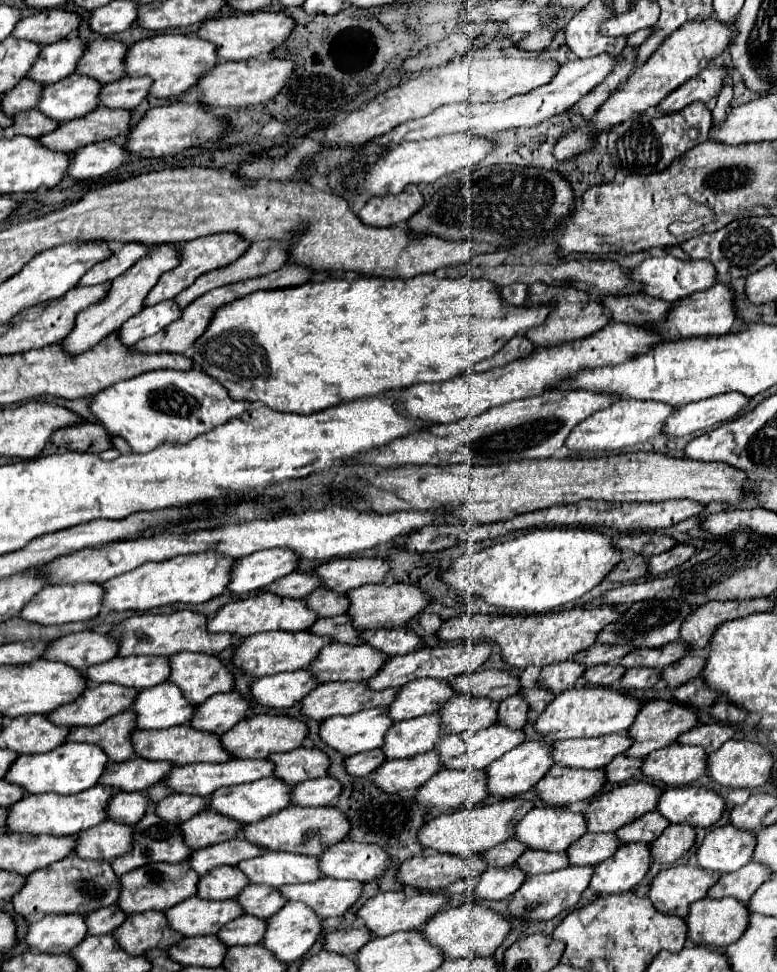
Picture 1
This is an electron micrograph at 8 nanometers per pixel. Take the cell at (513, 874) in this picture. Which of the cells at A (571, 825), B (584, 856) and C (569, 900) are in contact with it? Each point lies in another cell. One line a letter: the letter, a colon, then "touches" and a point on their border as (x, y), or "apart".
A: apart
B: apart
C: touches (518, 888)

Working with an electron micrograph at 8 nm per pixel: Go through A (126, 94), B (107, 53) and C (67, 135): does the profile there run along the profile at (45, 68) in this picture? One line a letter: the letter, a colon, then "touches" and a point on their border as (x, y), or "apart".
A: apart
B: touches (80, 58)
C: apart

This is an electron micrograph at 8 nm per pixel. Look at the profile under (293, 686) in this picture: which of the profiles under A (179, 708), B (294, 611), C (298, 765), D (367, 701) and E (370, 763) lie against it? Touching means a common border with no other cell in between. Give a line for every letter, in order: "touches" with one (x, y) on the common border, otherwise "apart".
A: apart
B: apart
C: apart
D: touches (309, 693)
E: apart

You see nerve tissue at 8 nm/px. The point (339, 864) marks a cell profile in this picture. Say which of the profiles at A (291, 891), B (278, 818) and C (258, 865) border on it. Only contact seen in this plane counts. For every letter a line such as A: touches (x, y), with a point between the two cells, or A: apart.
A: touches (344, 879)
B: touches (331, 845)
C: touches (319, 867)

